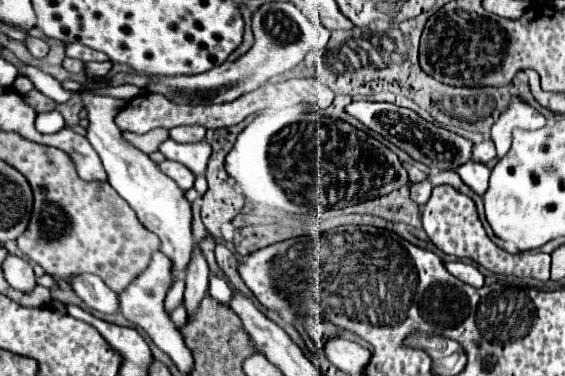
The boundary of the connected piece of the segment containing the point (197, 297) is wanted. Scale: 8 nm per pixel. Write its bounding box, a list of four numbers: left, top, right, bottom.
[184,248,208,318]

